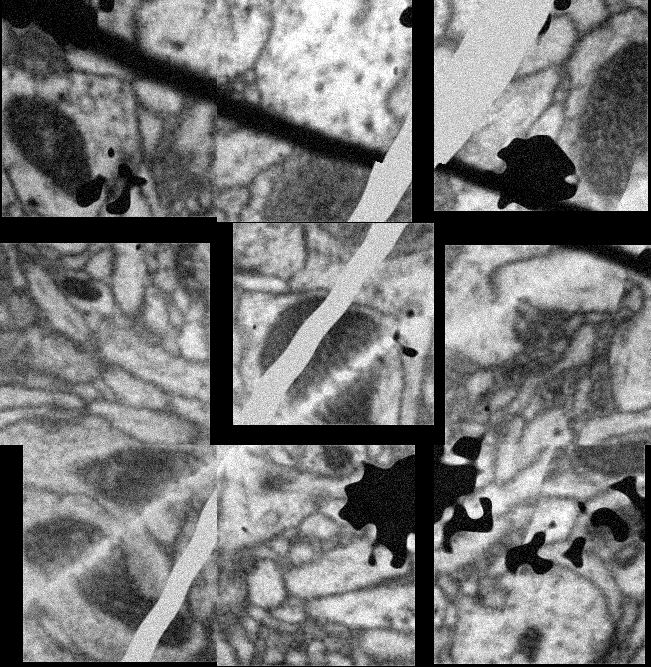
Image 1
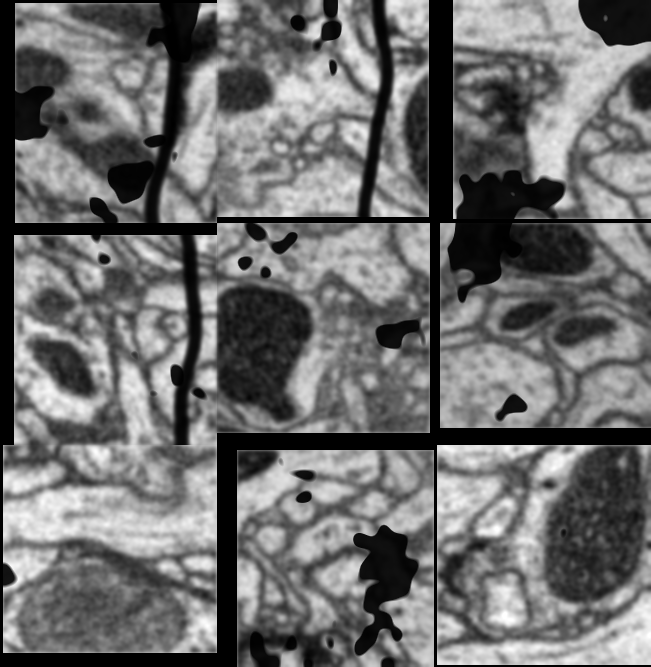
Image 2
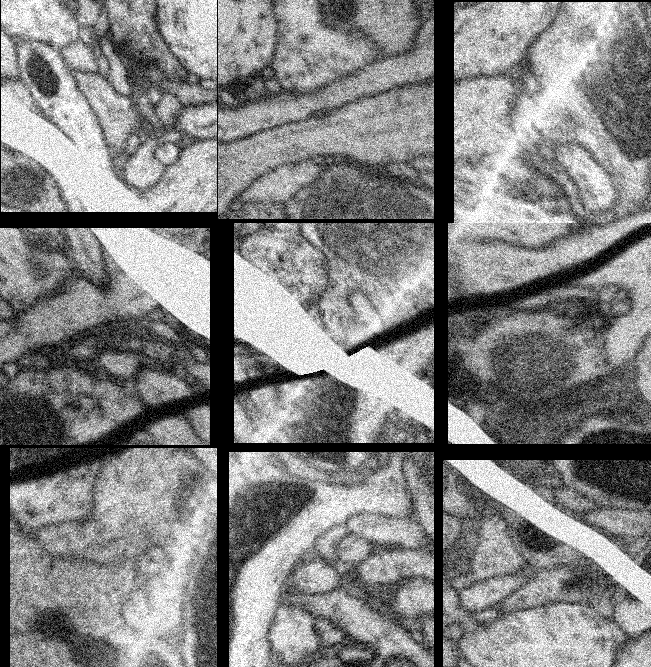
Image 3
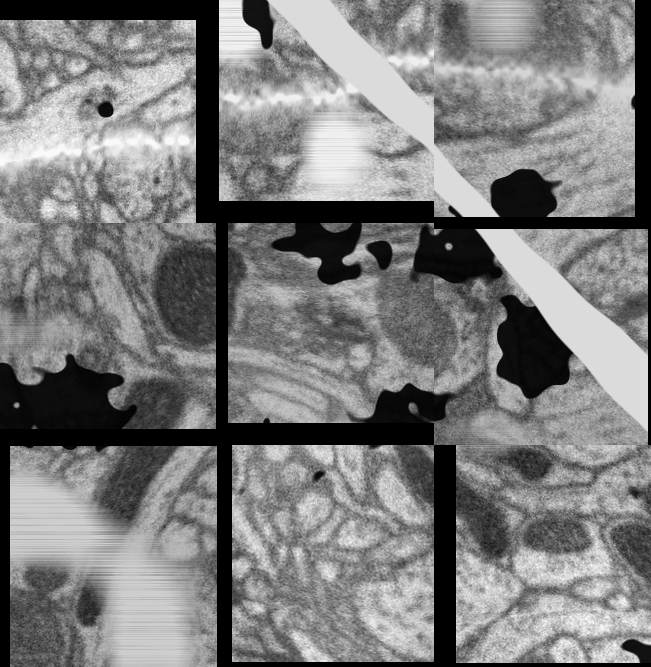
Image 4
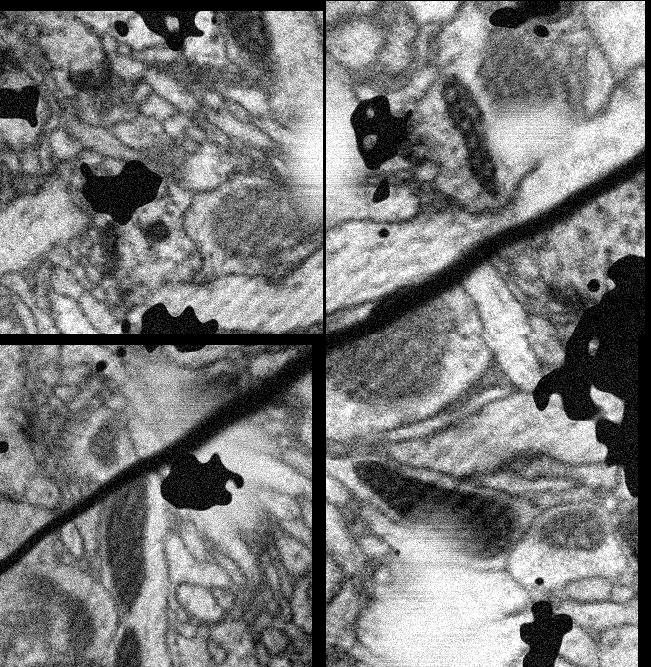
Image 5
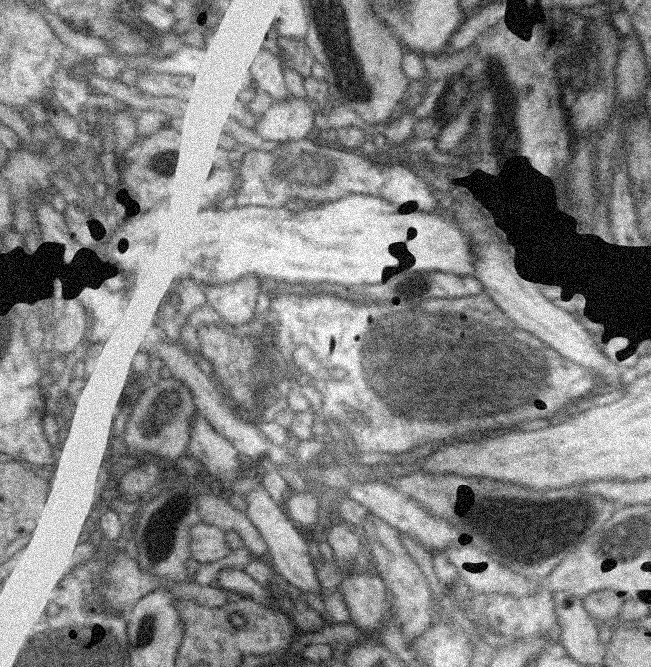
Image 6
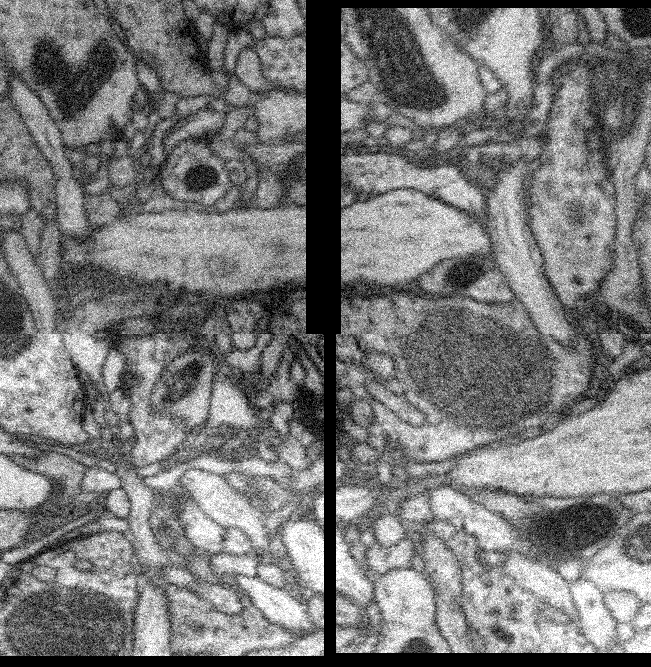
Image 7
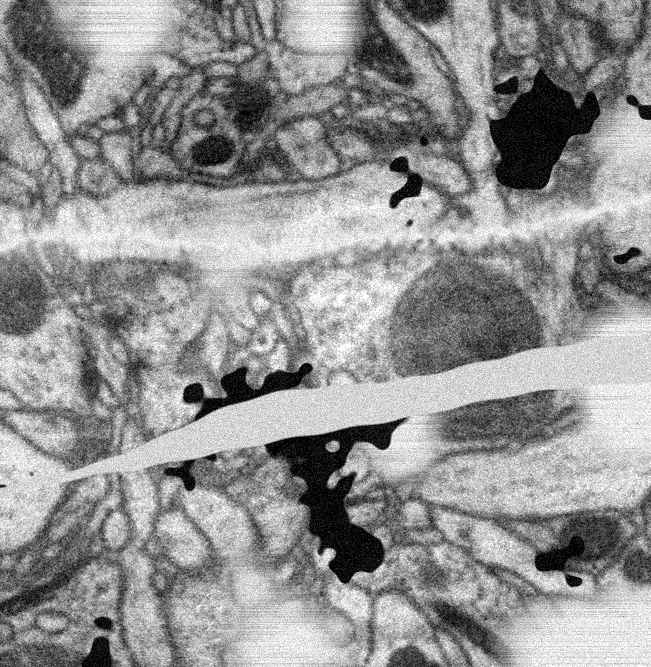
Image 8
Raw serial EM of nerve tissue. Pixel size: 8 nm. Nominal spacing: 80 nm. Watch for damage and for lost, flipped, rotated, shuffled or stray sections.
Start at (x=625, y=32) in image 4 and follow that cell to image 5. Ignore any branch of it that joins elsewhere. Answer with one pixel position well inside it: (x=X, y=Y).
(x=602, y=79)

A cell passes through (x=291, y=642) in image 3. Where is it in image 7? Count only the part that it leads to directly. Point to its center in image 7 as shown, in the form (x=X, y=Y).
(x=278, y=604)

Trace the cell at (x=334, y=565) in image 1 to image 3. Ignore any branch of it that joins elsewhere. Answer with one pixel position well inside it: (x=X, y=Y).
(x=538, y=663)

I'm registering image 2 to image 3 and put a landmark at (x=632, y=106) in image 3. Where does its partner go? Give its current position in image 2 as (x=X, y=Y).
(x=590, y=558)

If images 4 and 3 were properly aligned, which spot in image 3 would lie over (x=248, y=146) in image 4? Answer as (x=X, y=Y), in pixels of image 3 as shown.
(x=370, y=250)

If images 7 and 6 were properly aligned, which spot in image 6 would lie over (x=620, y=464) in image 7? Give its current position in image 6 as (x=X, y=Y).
(x=629, y=454)

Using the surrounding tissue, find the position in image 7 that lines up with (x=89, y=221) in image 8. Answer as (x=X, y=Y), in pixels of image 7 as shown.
(x=86, y=235)

